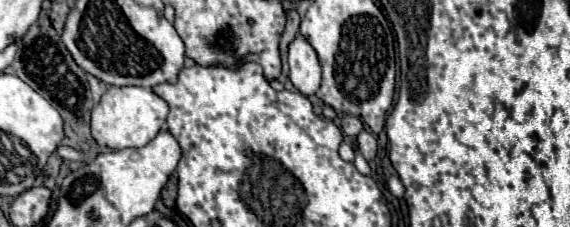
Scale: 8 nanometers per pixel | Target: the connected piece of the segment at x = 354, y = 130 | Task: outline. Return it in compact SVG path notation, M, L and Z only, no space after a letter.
M344 116L342 118L342 132L348 134L350 138L356 138L364 130L364 124L358 116Z

